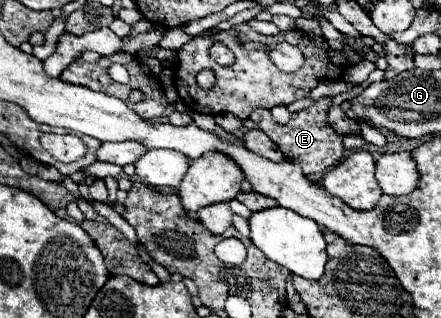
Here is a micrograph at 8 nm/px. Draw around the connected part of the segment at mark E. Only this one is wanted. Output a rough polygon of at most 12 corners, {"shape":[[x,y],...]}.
{"shape":[[330,98],[293,114],[286,126],[266,108],[256,122],[306,176],[344,156],[342,136],[326,124]]}

